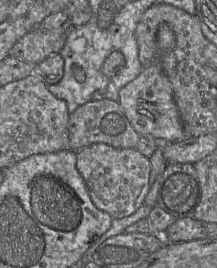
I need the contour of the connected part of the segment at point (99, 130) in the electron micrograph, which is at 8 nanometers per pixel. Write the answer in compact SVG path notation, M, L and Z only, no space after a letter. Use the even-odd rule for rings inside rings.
M105 98L88 101L70 114L68 136L70 149L78 151L95 143L104 143L121 149L136 148L141 135L133 128L120 104Z

